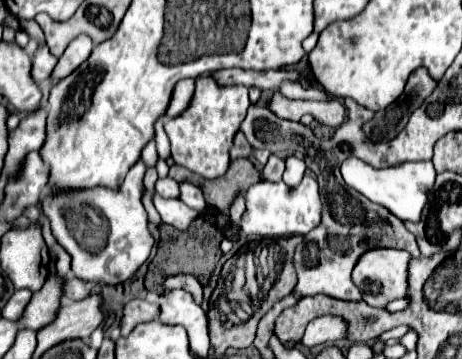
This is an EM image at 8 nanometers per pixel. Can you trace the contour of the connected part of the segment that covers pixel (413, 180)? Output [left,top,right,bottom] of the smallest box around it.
[341,158,437,222]

